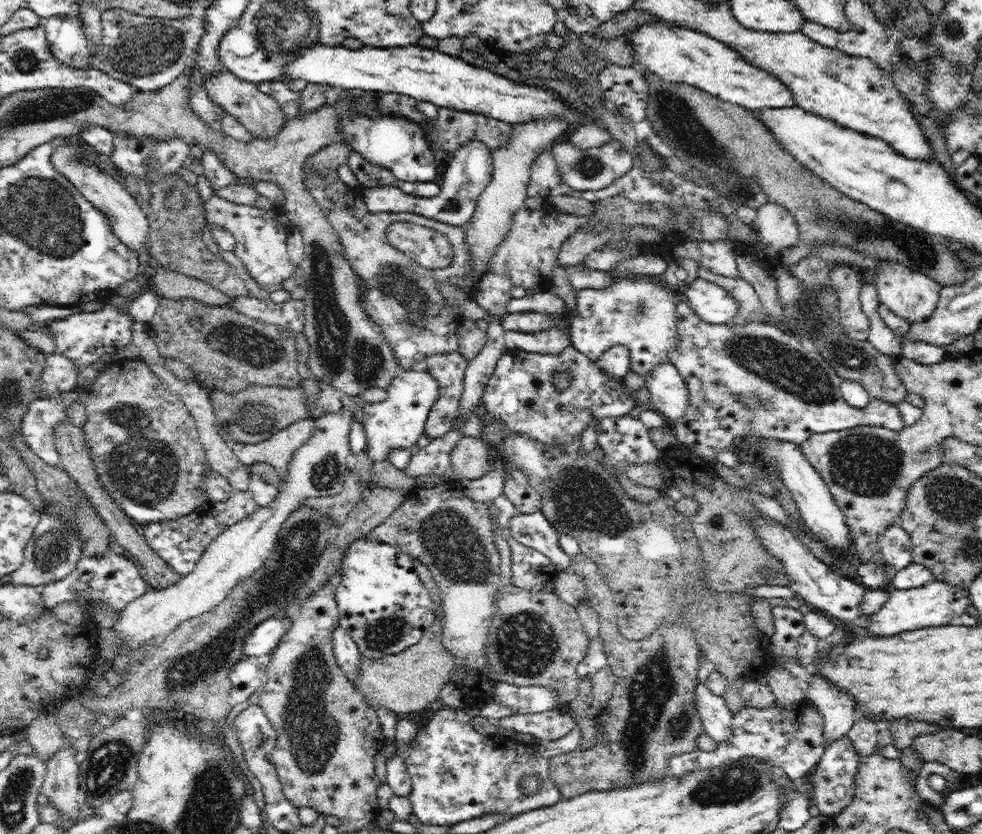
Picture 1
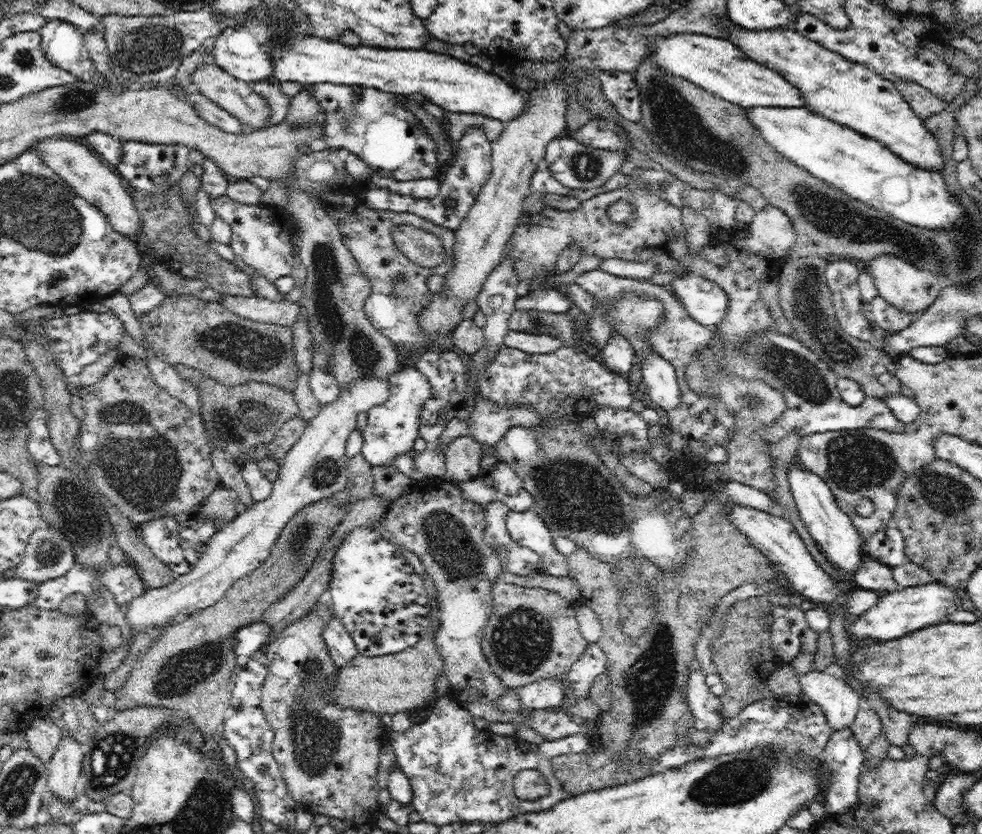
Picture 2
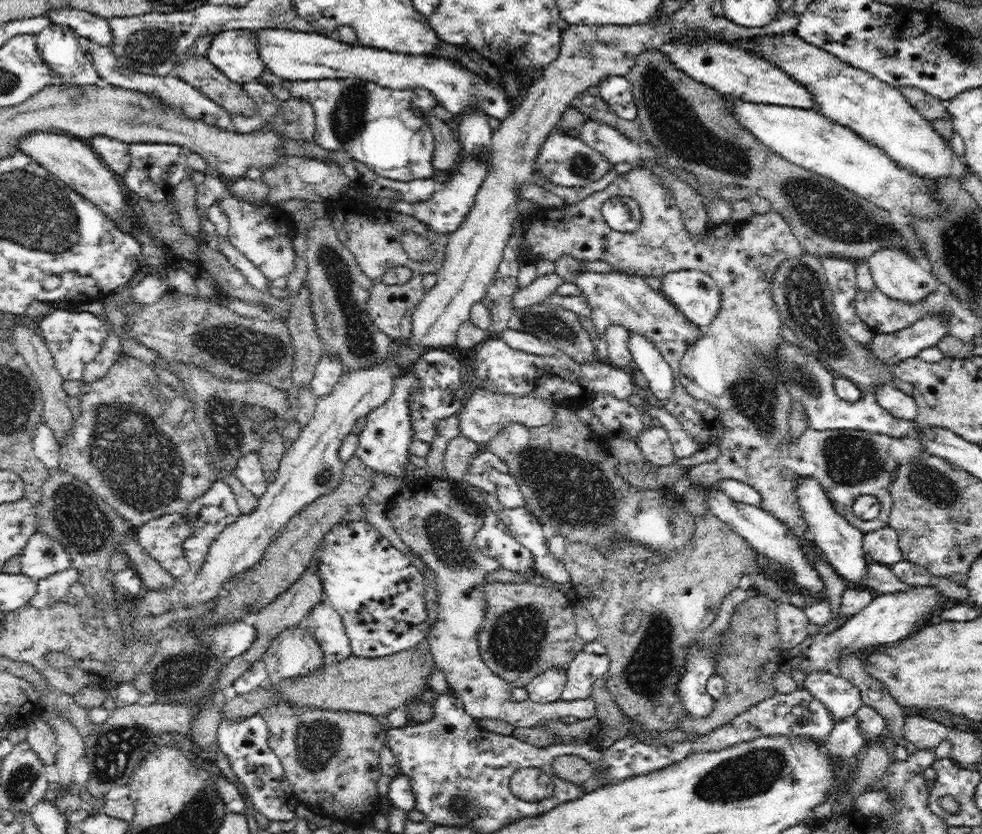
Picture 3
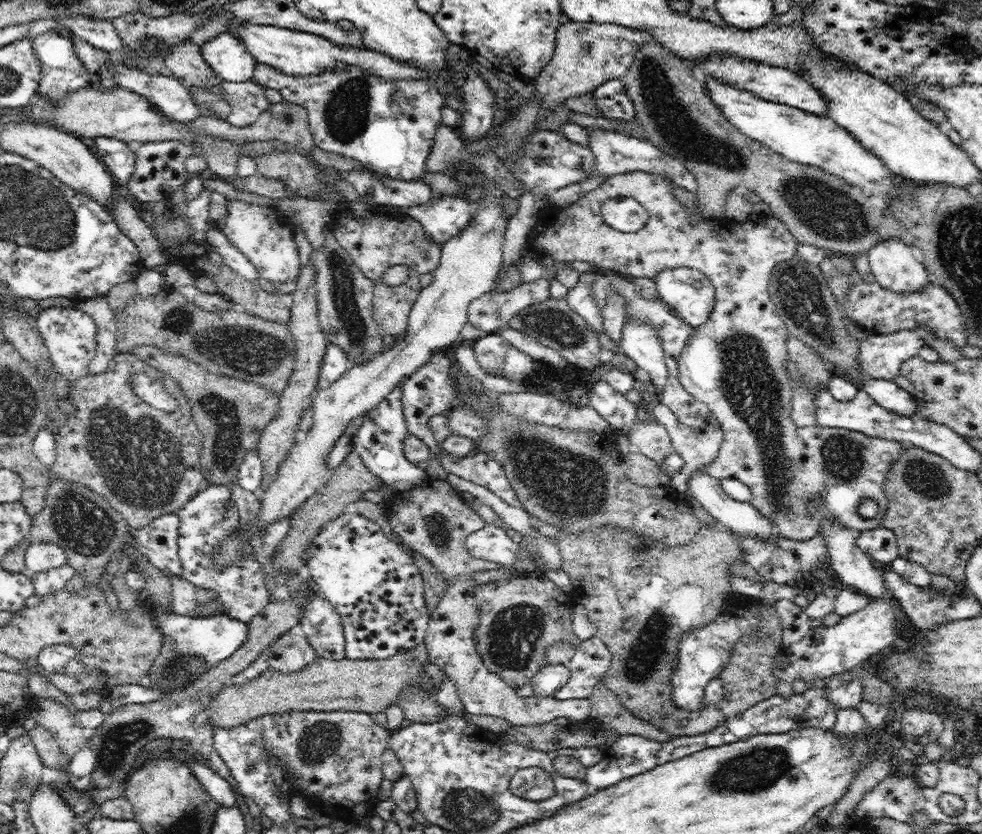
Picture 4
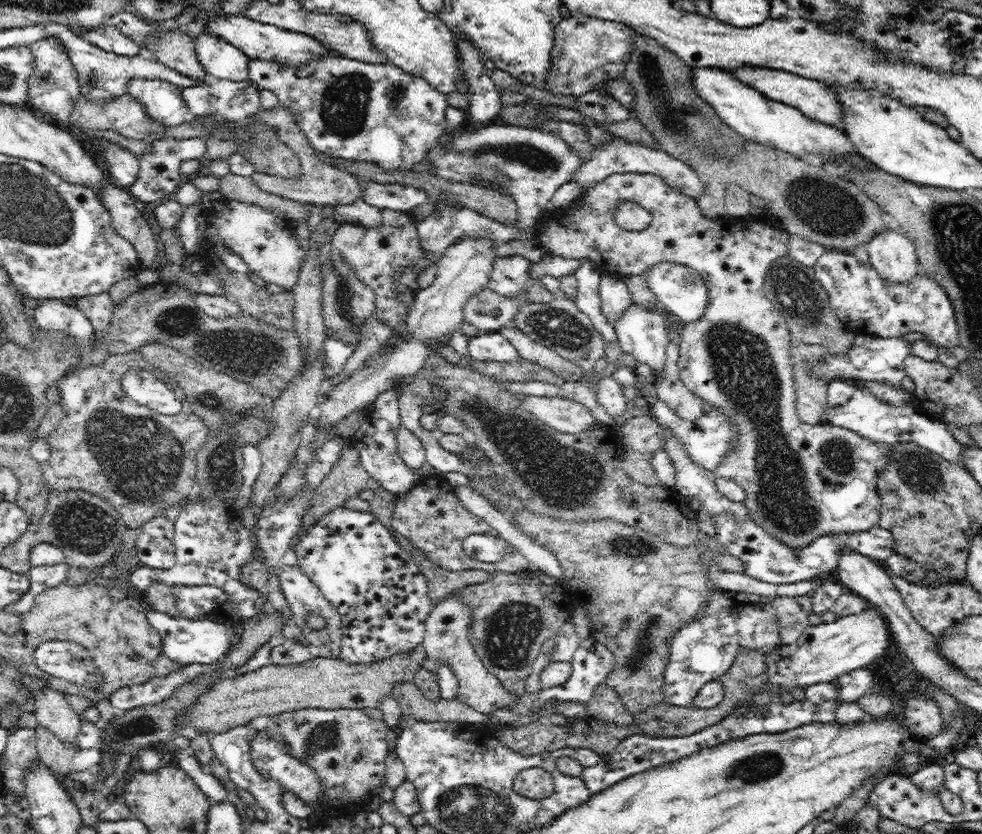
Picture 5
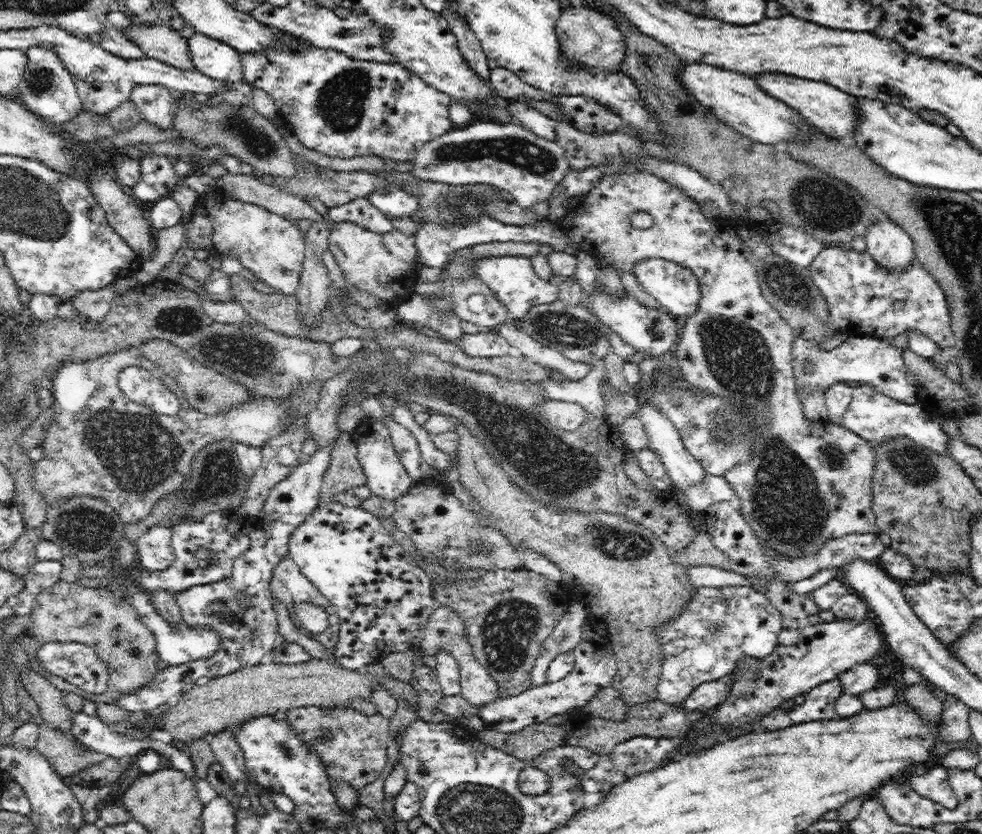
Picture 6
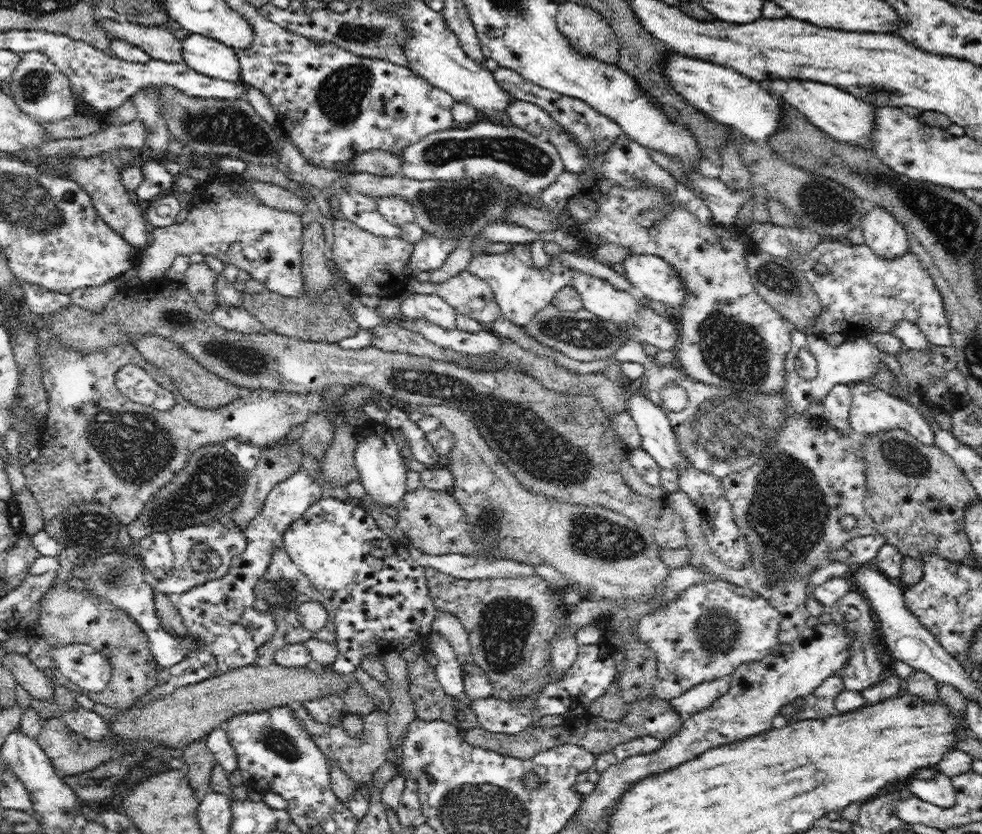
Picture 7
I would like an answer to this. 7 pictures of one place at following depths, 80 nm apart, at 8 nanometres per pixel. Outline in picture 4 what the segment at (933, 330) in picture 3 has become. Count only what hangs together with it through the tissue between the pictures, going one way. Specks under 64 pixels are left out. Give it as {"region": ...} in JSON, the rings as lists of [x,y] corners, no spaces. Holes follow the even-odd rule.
{"region":[[[920,327],[919,329],[914,329],[911,331],[898,331],[887,335],[870,334],[868,338],[858,340],[858,347],[860,347],[860,354],[858,354],[859,370],[863,371],[863,377],[892,380],[900,376],[901,365],[906,360],[918,355],[918,348],[920,348],[920,346],[926,346],[924,340],[926,340],[926,336],[929,334],[932,334],[932,329],[922,329],[922,327]]]}

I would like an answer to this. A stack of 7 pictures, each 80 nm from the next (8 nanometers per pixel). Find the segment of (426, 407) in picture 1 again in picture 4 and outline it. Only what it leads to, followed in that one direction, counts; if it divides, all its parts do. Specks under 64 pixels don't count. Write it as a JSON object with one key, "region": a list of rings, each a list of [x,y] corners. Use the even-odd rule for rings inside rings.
{"region":[[[398,385],[376,408],[367,412],[362,425],[352,436],[353,450],[361,456],[368,470],[377,476],[382,484],[390,485],[396,491],[410,490],[426,477],[425,471],[410,463],[403,453],[402,442],[409,433],[402,412],[402,387]]]}

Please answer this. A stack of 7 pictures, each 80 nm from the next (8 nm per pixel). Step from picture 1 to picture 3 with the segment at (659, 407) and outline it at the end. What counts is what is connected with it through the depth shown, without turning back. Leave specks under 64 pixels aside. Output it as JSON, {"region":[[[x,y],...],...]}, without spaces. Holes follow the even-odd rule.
{"region":[[[629,332],[628,349],[638,369],[646,377],[652,394],[661,404],[668,402],[674,394],[674,376],[661,352],[649,338],[637,332]]]}

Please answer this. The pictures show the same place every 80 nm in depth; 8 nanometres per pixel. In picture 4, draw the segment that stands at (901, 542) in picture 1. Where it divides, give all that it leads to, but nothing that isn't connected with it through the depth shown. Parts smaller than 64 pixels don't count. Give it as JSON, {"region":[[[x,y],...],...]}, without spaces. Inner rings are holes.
{"region":[[[883,526],[862,531],[856,538],[856,545],[875,563],[884,566],[899,557],[896,535],[892,530]]]}

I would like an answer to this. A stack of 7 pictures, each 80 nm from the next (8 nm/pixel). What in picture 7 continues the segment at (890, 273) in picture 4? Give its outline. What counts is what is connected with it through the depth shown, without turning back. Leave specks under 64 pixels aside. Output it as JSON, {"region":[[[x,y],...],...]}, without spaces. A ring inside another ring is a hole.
{"region":[[[885,208],[866,211],[862,216],[861,229],[865,244],[876,256],[886,259],[900,259],[909,252],[908,238],[903,225]]]}

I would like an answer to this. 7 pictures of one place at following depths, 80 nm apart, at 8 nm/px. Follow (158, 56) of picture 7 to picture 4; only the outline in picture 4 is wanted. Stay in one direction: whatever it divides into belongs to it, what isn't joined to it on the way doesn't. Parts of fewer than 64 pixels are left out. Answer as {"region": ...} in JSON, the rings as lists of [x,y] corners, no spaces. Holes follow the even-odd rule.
{"region":[[[191,38],[170,48],[170,52],[164,56],[164,64],[170,74],[173,73],[174,77],[190,87],[210,88],[224,81],[212,73],[212,67],[202,57],[200,46],[194,44]]]}

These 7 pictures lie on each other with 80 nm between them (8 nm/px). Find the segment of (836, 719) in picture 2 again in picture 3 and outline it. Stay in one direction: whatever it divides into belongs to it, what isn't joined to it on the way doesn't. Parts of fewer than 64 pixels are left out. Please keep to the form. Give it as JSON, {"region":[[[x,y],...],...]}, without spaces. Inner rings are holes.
{"region":[[[824,671],[809,672],[804,679],[803,688],[824,703],[835,723],[855,716],[863,706],[859,688],[840,675]]]}

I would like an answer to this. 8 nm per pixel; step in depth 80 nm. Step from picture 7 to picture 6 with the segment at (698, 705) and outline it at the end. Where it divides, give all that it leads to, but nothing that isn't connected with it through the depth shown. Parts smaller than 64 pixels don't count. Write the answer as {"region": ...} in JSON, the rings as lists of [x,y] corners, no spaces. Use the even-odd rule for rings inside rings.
{"region":[[[722,680],[707,681],[694,688],[680,704],[688,712],[703,712],[714,709],[722,703],[722,700],[728,696],[730,685]]]}

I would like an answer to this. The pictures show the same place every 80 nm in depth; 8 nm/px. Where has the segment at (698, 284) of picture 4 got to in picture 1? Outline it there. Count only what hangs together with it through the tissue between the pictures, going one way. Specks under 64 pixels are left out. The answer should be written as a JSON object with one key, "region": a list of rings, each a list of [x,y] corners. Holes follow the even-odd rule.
{"region":[[[700,277],[680,290],[700,320],[710,324],[728,323],[739,311],[730,292]]]}

